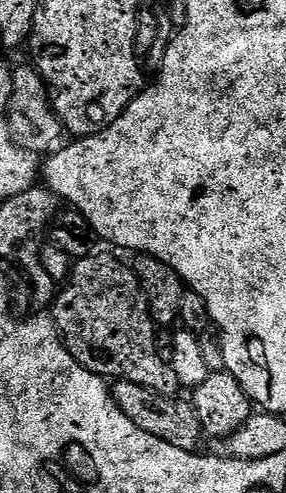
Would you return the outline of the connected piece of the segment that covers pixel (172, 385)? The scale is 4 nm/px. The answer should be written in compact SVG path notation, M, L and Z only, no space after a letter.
M102 255L77 261L71 267L70 279L52 301L52 319L66 341L66 349L97 376L136 382L165 396L178 396L176 370L163 353L158 353L156 325L138 276L129 263Z

